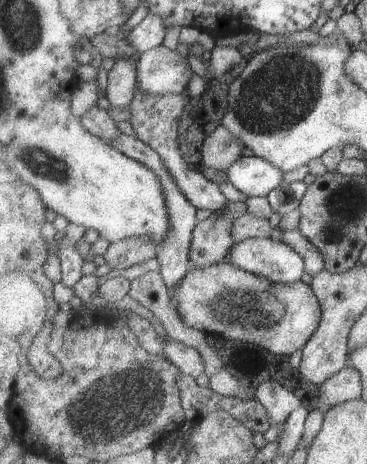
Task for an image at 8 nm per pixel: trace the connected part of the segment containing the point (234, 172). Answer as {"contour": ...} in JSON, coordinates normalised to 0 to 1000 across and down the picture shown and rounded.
{"contour":[[[698,334],[668,336],[616,366],[621,388],[673,425],[733,422],[774,394],[771,375],[755,356]]]}

